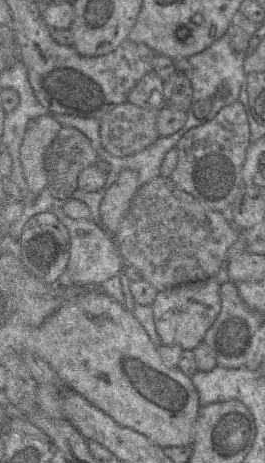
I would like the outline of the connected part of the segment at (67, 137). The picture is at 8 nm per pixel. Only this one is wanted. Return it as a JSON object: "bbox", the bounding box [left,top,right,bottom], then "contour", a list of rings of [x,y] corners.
{"bbox":[44,126,97,201],"contour":[[[62,126],[44,158],[47,187],[51,194],[62,201],[71,198],[78,189],[80,173],[94,165],[97,159],[96,150],[81,131]]]}

